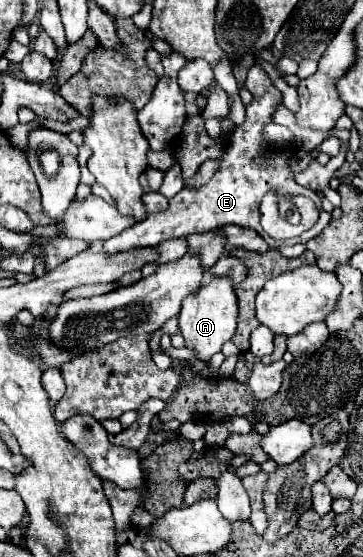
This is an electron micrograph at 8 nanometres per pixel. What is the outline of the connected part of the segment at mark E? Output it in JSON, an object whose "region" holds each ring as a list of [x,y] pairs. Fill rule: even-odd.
{"region":[[[259,65],[251,67],[251,71],[247,75],[247,81],[245,81],[245,87],[251,91],[253,101],[247,105],[245,121],[241,125],[237,125],[229,133],[229,137],[227,137],[229,145],[227,145],[227,149],[225,149],[225,153],[221,157],[219,169],[213,175],[213,179],[201,189],[183,187],[175,197],[169,199],[169,207],[165,211],[151,213],[151,215],[147,215],[145,221],[135,223],[133,227],[121,231],[117,237],[107,239],[103,243],[105,253],[119,253],[119,251],[129,251],[129,249],[137,249],[137,247],[155,247],[155,245],[159,245],[159,243],[163,243],[167,239],[177,239],[177,237],[187,237],[187,235],[193,235],[193,233],[203,233],[203,231],[215,229],[217,225],[223,227],[223,225],[229,225],[229,223],[255,229],[275,249],[279,249],[283,245],[303,243],[307,239],[313,239],[315,235],[319,235],[325,229],[325,225],[331,221],[331,215],[321,209],[321,199],[313,191],[307,191],[307,189],[303,189],[303,193],[307,197],[313,197],[313,201],[317,203],[317,207],[321,211],[319,221],[309,231],[305,231],[297,239],[290,238],[285,241],[277,241],[277,239],[271,239],[261,229],[261,225],[259,225],[259,203],[261,203],[261,197],[269,189],[277,189],[277,193],[285,193],[285,157],[293,157],[295,147],[275,149],[275,147],[269,147],[263,141],[265,125],[269,125],[273,121],[273,113],[275,113],[277,105],[281,105],[283,95],[271,83],[271,79],[263,73],[263,69]],[[257,157],[261,157],[263,163],[255,163]]]}

